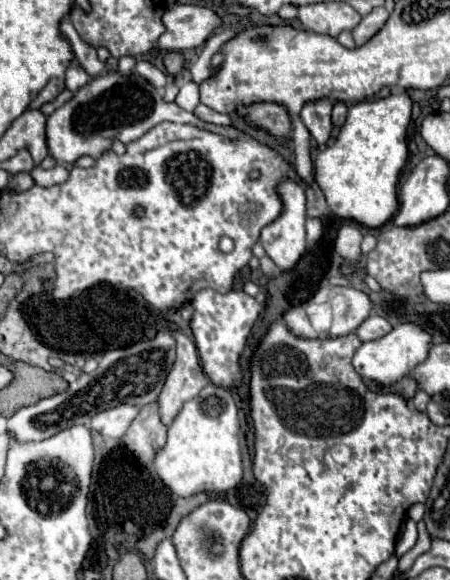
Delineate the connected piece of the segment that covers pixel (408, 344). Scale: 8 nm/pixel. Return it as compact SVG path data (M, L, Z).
M401 323L381 339L361 343L353 355L353 367L363 381L375 381L377 385L391 385L409 375L421 361L425 361L431 347L431 337L415 323Z

